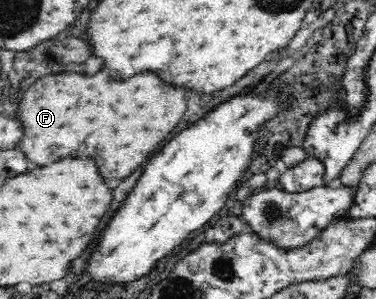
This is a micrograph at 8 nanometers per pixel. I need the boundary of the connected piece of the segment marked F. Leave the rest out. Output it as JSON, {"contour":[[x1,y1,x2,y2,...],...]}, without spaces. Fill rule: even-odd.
{"contour":[[103,73,93,77,47,75,33,83,19,103,17,121,23,125,19,149,31,167,45,167,57,157,81,157,95,159,103,179,123,179,133,175,169,139,183,111,183,89,165,85,151,73,127,81,105,79]]}

